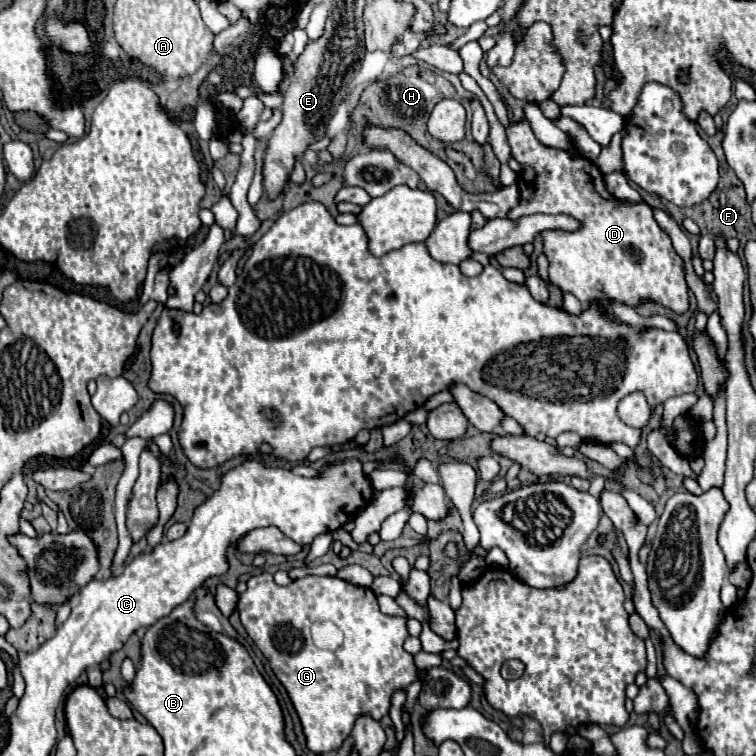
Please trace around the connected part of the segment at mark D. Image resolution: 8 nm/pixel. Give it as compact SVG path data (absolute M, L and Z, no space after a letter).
M480 44L462 46L460 56L464 58L466 74L470 74L480 84L480 88L492 102L498 120L506 128L512 154L524 168L520 174L520 180L518 180L520 194L522 194L520 206L516 206L508 218L518 220L518 218L522 218L522 214L542 212L542 214L568 214L568 216L574 216L576 220L584 220L584 232L548 232L548 236L542 236L544 238L544 254L550 262L548 274L550 274L552 284L558 286L562 292L574 294L584 306L596 304L600 308L600 312L610 312L612 302L622 302L626 306L638 306L642 300L650 300L650 302L670 308L676 314L684 314L690 306L688 286L686 286L686 278L684 278L684 262L676 254L676 250L670 242L670 236L656 224L650 206L616 200L606 190L600 170L590 160L586 160L582 156L572 156L570 152L560 152L556 148L544 148L544 144L540 144L536 140L528 122L518 122L516 126L510 126L508 124L508 108L506 108L502 96L498 94L496 86L492 84L492 80L480 76L480 70L478 70L478 64L482 60Z

